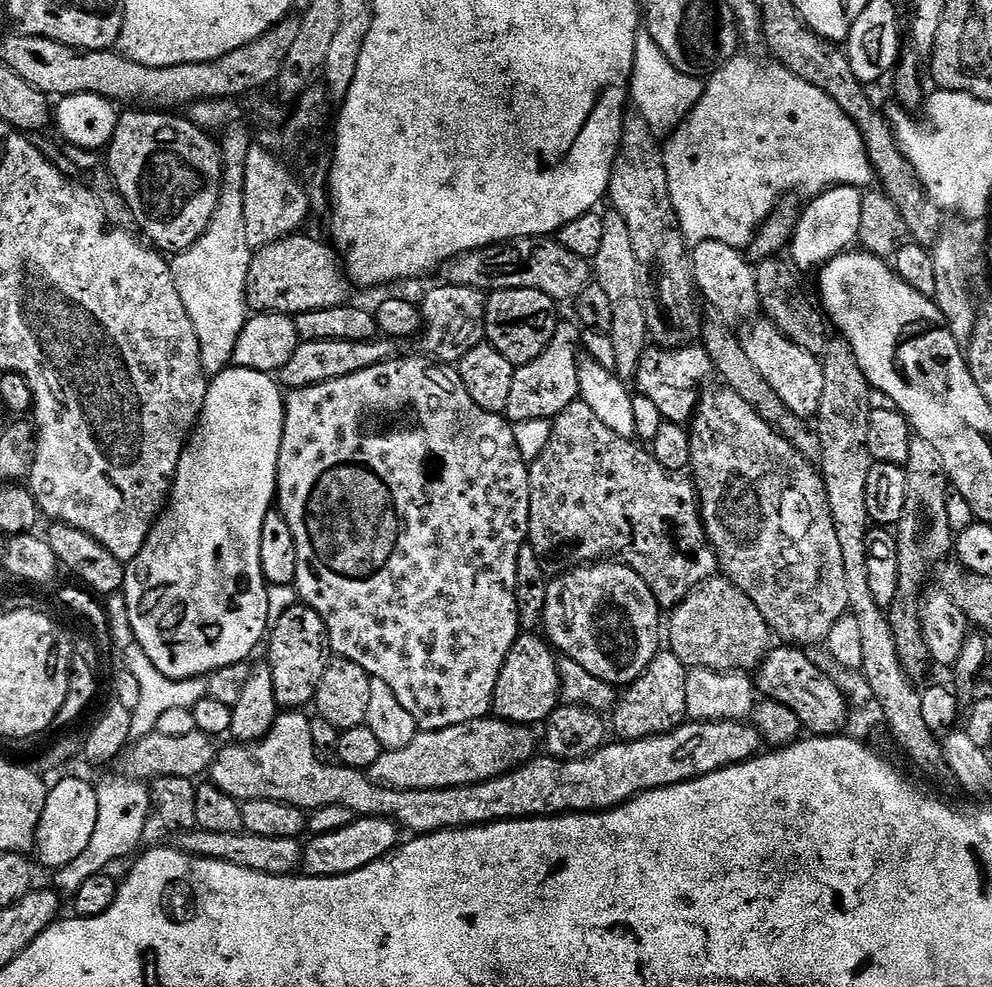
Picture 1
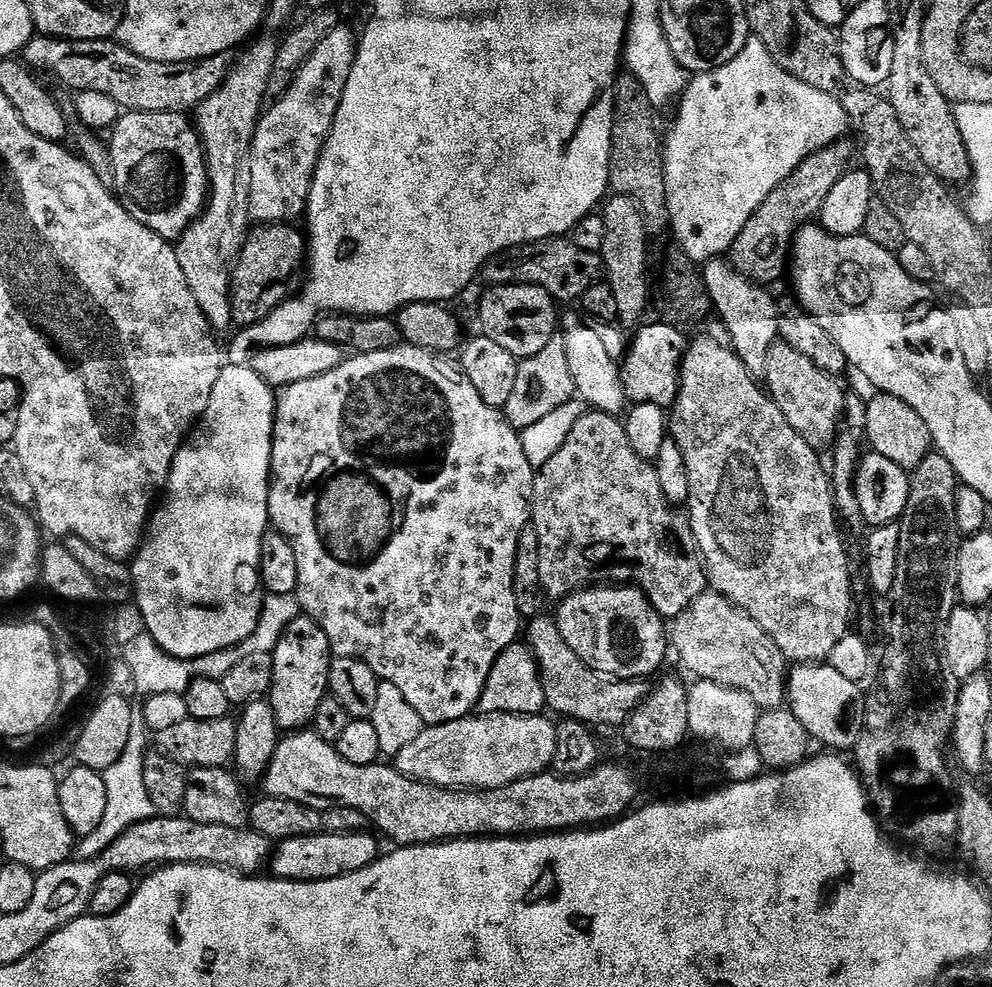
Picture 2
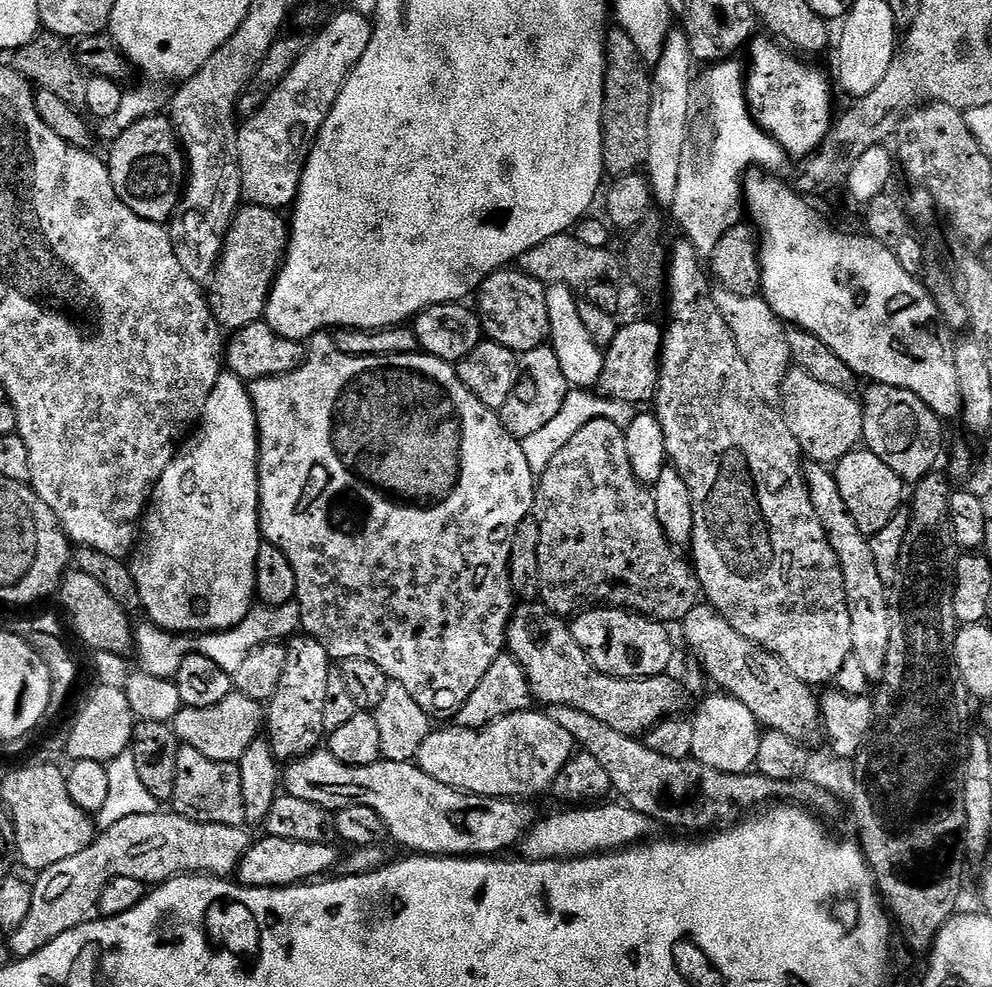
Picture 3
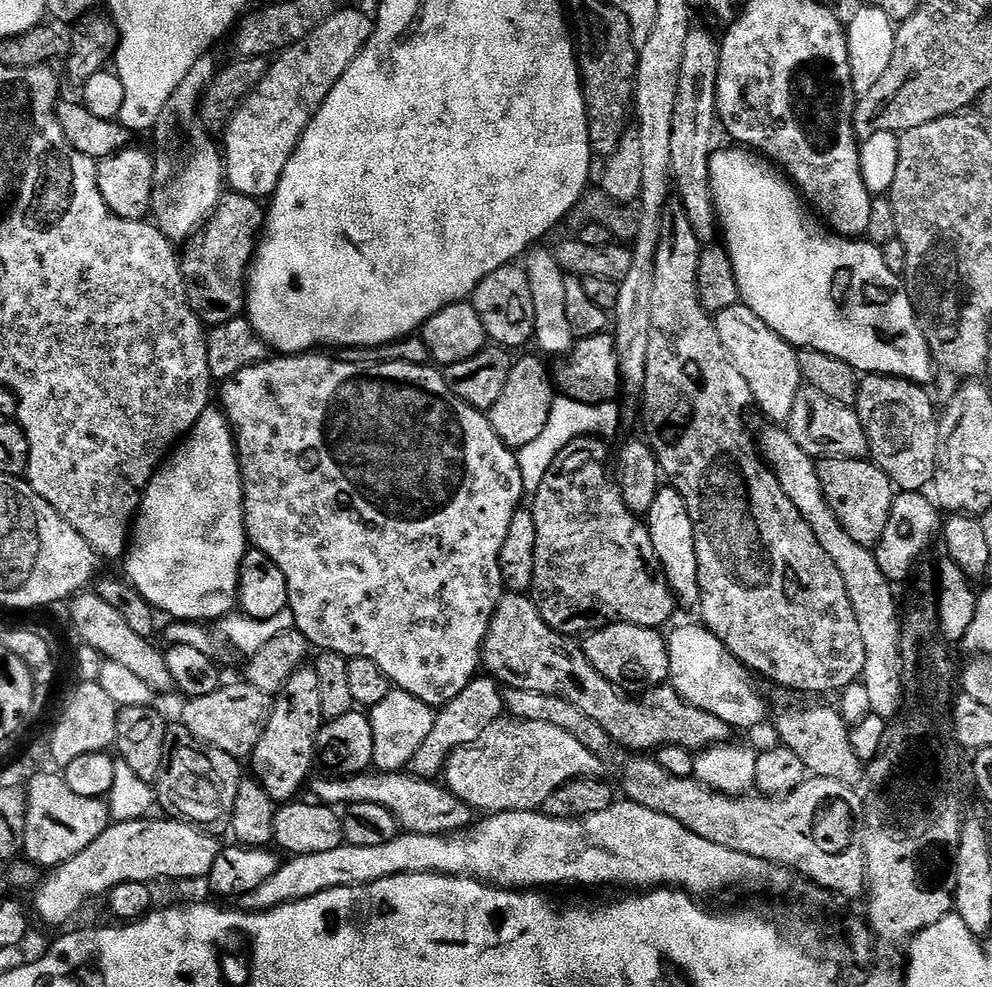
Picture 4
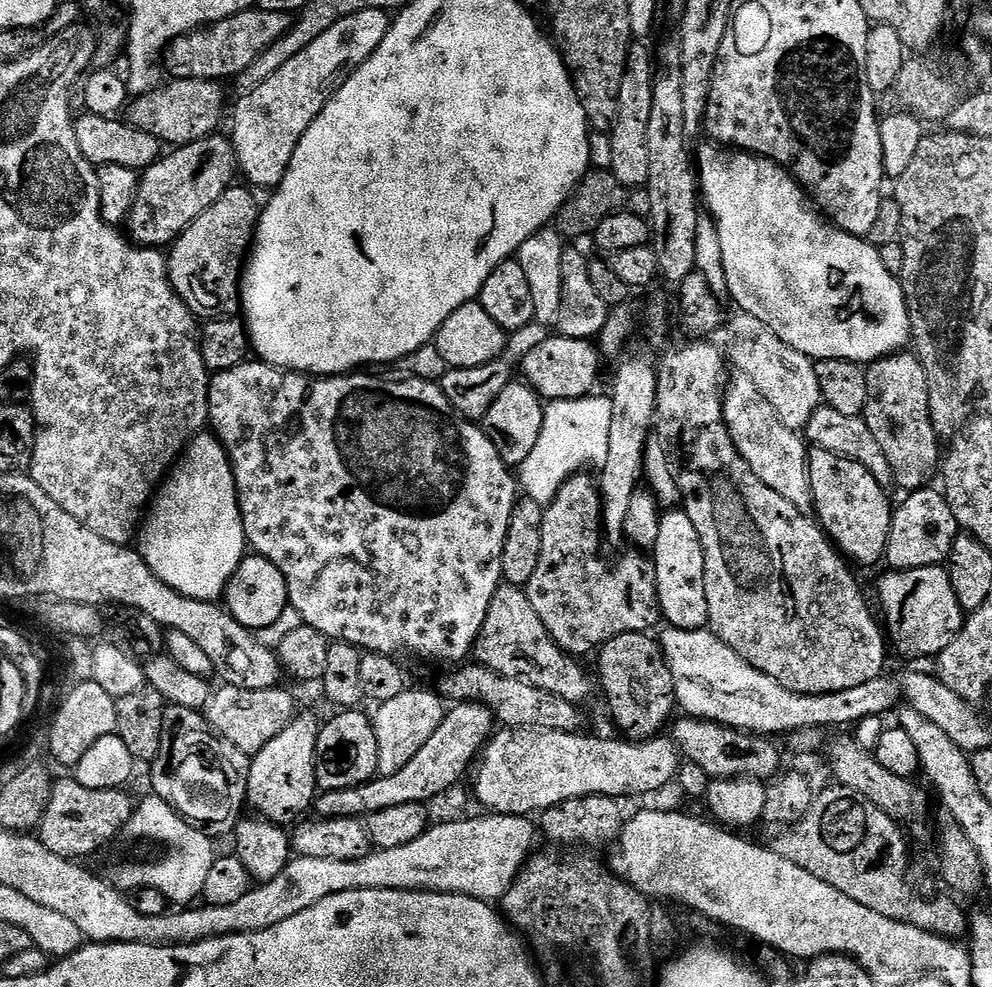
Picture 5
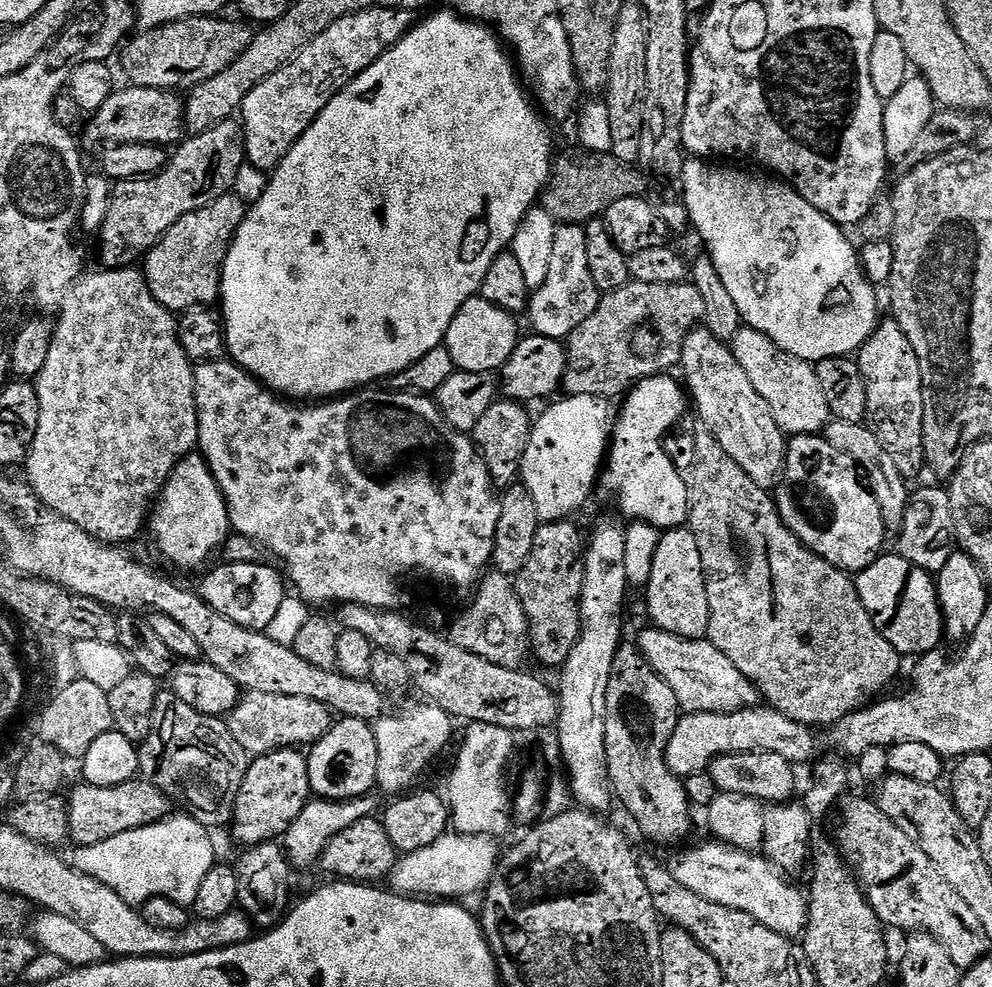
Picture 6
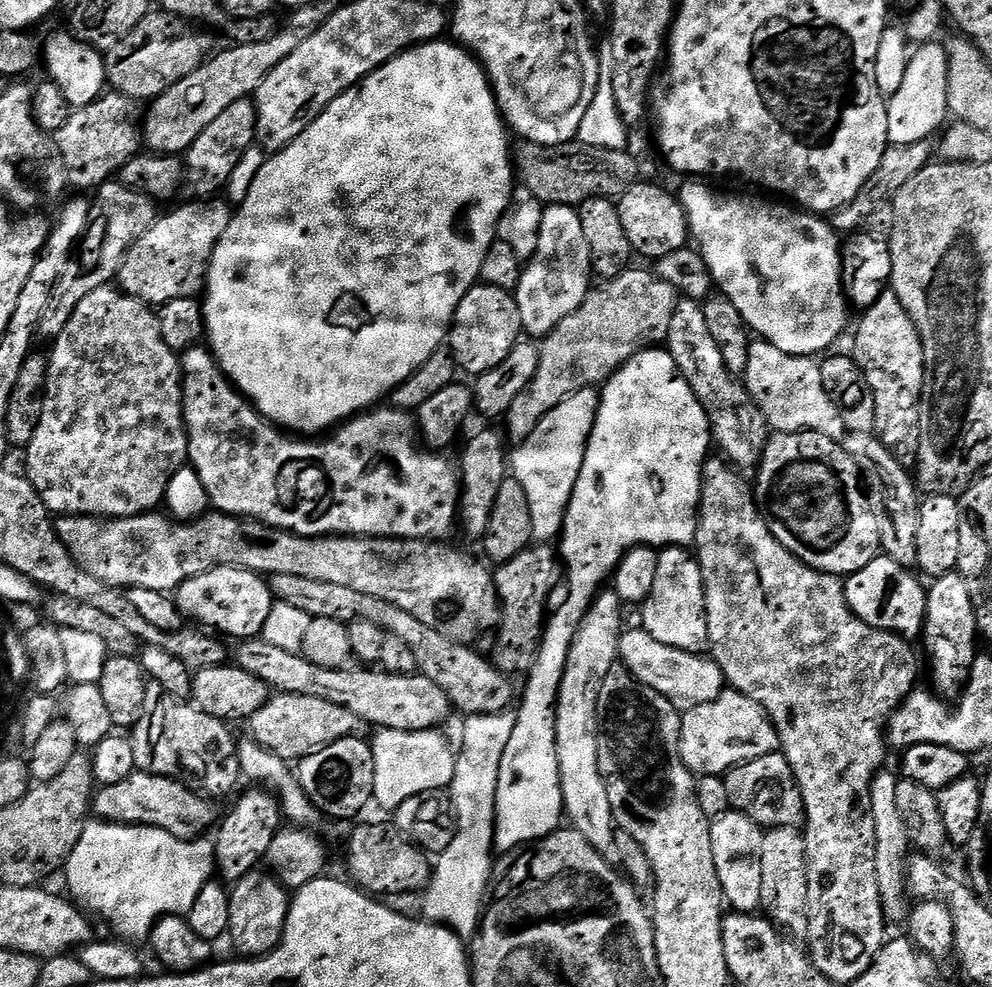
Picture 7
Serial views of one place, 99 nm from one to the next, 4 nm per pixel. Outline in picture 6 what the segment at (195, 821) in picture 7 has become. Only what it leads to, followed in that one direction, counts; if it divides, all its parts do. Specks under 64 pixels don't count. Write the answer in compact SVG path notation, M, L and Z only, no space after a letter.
M143 778L122 782L122 786L90 786L80 782L72 793L67 793L68 835L73 845L85 848L114 834L126 834L126 830L138 830L142 826L157 824L169 815L170 797L161 788L154 787Z

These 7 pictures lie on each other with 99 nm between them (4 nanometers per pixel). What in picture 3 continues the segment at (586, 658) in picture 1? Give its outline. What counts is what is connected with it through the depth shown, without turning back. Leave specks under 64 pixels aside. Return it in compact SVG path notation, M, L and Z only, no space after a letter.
M601 606L579 613L571 621L574 642L588 655L589 665L597 672L617 676L619 680L641 680L662 676L672 664L672 636L659 620L649 620L622 608Z

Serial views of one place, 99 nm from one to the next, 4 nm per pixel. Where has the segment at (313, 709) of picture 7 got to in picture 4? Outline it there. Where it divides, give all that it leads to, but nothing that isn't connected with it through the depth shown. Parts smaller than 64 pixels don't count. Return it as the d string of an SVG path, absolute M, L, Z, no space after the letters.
M247 682L240 684L225 683L214 694L206 694L202 698L191 698L184 708L182 722L194 738L218 750L226 750L226 754L237 758L251 757L258 746L258 738L262 738L262 730L266 730L266 722L272 717L273 697L267 696L258 686Z

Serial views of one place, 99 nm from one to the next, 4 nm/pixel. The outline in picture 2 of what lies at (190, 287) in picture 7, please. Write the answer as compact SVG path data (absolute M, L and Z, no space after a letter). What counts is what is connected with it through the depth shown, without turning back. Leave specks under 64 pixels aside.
M291 223L266 224L256 229L240 245L240 257L232 270L232 323L237 329L252 328L278 306L291 300L296 284L288 280L306 264L306 236Z

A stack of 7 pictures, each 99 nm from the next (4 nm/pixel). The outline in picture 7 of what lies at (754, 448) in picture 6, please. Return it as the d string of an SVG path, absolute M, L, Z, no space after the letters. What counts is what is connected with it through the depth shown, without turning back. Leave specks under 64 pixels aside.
M677 299L666 347L686 382L690 382L698 402L702 402L706 410L715 447L720 447L725 452L723 455L737 469L755 469L768 445L770 429L748 389L730 374L730 370L726 370L726 362L722 362L722 350L718 350L718 342L714 342L714 337L706 326L706 314L701 301Z

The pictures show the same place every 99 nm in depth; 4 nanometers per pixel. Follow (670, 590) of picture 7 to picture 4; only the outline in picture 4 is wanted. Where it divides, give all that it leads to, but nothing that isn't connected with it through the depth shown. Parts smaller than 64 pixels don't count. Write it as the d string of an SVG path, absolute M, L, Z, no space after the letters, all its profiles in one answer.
M671 486L661 487L658 498L650 505L646 514L646 523L650 542L654 542L654 554L658 554L658 562L662 562L662 570L670 582L670 590L676 595L677 601L688 608L695 609L700 602L700 583L698 582L698 554L694 546L694 522L690 522L690 510L686 510L686 502L682 494Z

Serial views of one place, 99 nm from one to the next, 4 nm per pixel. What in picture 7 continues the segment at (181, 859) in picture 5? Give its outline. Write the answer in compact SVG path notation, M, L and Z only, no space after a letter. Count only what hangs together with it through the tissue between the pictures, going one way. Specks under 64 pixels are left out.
M96 820L82 830L78 846L74 846L64 864L62 877L68 883L67 895L81 909L97 912L112 924L117 937L136 942L132 940L147 941L152 935L152 928L163 916L187 917L190 906L194 906L194 898L202 894L202 886L213 879L215 866L216 845L211 839L201 838L195 842L179 840L166 830L148 828L144 824L109 824Z

